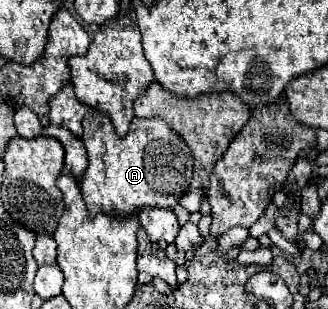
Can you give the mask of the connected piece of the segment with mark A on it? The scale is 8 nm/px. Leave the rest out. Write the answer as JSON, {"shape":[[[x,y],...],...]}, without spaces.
{"shape":[[[90,111],[84,121],[84,147],[88,151],[88,167],[80,179],[80,191],[84,197],[86,207],[90,209],[92,215],[98,211],[106,215],[136,215],[138,209],[150,205],[150,207],[164,207],[172,209],[178,199],[182,197],[184,189],[188,189],[192,181],[192,171],[194,171],[194,157],[190,147],[184,143],[184,139],[174,133],[162,119],[140,119],[134,117],[130,123],[130,131],[124,137],[118,137],[114,131],[112,121],[102,111]]]}

